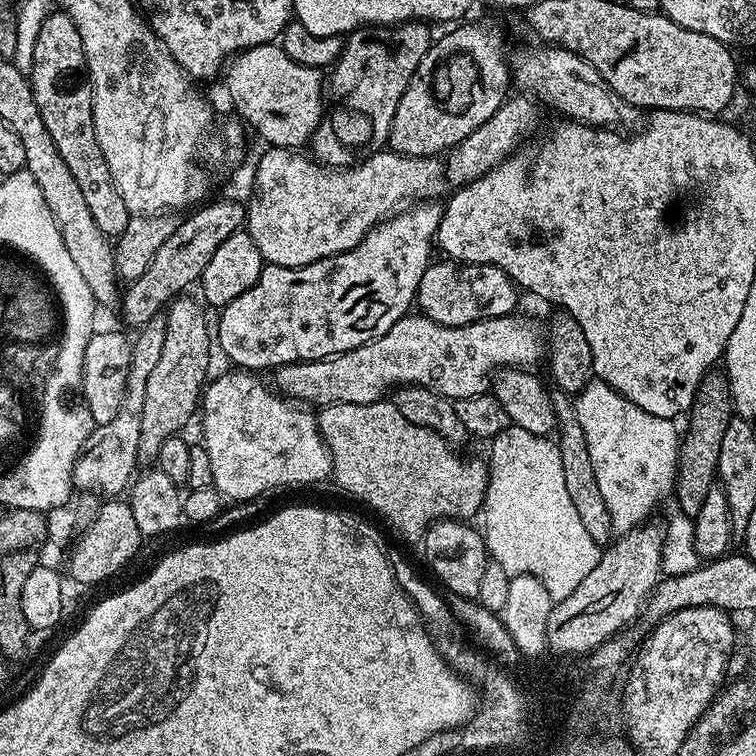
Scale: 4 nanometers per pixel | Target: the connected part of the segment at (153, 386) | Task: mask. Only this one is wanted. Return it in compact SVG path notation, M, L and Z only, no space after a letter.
M177 298L168 305L166 315L166 342L158 363L146 378L146 394L140 415L140 437L138 454L140 460L155 461L166 438L183 433L188 419L197 415L202 404L202 389L209 379L208 355L214 352L214 336L210 324L204 321L205 309L188 298Z

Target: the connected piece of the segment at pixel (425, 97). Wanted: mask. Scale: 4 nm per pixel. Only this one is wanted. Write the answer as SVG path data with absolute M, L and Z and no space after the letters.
M468 23L449 27L452 29L445 36L437 35L422 62L418 62L418 70L414 70L414 78L410 78L406 94L402 94L402 102L398 102L398 110L394 110L387 143L391 151L403 156L440 156L447 153L470 138L470 134L474 134L474 130L485 124L509 99L510 64L506 56L504 60L504 40L499 30L488 24Z

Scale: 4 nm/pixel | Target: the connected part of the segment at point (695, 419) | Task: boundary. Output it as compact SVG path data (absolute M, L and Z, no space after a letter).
M713 370L703 378L696 391L692 407L686 413L688 429L683 429L680 442L680 459L676 462L676 504L681 513L696 517L702 510L706 494L717 483L718 454L722 454L722 438L726 426L730 426L734 415L732 392L728 388L728 378L723 371Z

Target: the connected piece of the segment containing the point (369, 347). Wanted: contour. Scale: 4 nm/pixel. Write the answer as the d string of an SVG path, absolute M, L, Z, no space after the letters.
M409 314L394 322L394 326L390 326L386 334L354 350L346 350L342 354L330 354L326 358L317 360L284 364L281 368L275 369L274 384L283 395L308 406L378 402L405 384L416 384L419 388L434 390L453 402L462 398L474 398L478 394L489 391L497 372L505 368L531 369L533 367L531 364L538 363L545 355L545 329L539 328L530 317L520 315L495 316L489 320L479 320L473 324L451 328L442 326L423 314Z

